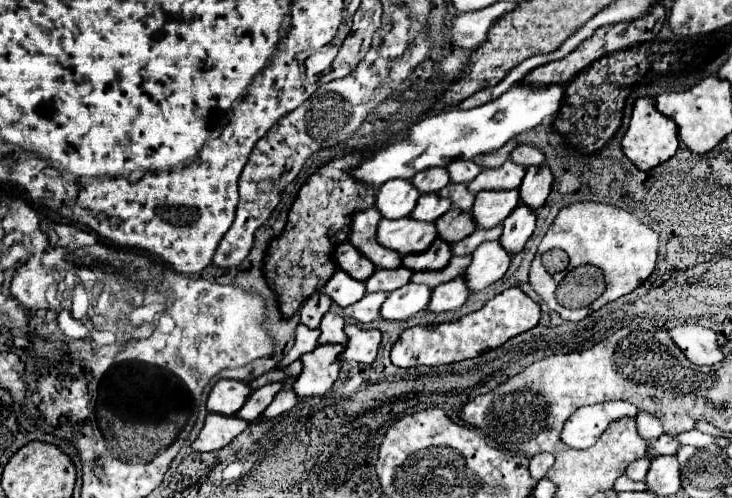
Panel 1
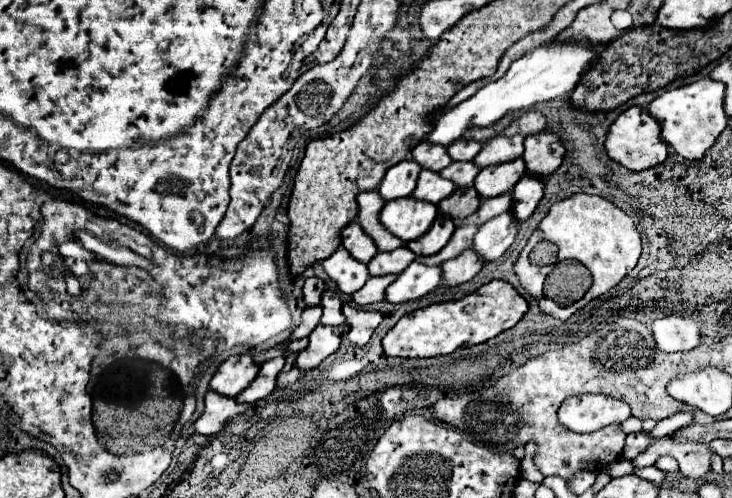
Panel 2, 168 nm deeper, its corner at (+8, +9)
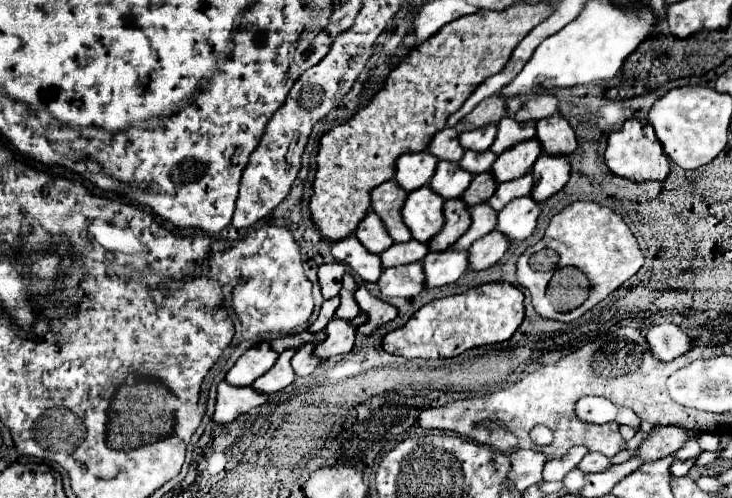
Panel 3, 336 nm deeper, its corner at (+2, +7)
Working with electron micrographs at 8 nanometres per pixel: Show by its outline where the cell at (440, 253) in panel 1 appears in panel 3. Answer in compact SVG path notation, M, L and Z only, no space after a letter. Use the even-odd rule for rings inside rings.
M449 199L449 201L445 201L445 209L443 211L445 211L445 225L443 225L441 233L437 233L429 241L429 249L431 251L449 249L471 225L469 207L465 205L463 199Z

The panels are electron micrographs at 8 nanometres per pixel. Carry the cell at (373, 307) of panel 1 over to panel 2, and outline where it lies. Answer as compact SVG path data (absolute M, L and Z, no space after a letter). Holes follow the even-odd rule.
M393 275L369 277L369 279L367 279L367 283L365 283L359 291L355 291L355 293L351 295L351 299L353 299L359 307L365 307L365 305L377 303L377 301L381 301L381 299L383 299L387 285L391 285L395 279L397 279L397 277L393 277Z

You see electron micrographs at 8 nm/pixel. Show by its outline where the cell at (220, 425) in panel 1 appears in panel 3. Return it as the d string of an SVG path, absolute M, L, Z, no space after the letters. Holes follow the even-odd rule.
M227 381L219 383L217 389L217 409L213 415L215 423L231 423L237 415L247 413L249 409L263 405L267 401L267 395L261 391L255 391L251 385L249 387L235 387L229 385Z

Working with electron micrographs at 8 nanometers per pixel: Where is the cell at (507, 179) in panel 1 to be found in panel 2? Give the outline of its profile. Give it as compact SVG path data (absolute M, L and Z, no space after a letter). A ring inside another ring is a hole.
M499 135L499 139L491 139L491 143L485 143L479 151L479 155L473 159L473 163L483 169L483 167L493 167L501 163L511 163L523 155L523 137L505 137Z

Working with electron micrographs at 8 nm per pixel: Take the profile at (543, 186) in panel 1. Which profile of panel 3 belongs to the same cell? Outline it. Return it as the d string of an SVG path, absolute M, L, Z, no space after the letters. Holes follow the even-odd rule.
M553 113L551 117L537 121L537 139L541 141L545 153L571 155L577 147L575 133L561 113Z

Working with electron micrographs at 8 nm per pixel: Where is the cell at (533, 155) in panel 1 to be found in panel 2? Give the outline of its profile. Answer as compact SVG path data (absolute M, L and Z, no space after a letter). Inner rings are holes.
M529 111L525 113L523 117L515 119L503 133L507 137L513 137L513 135L523 135L523 137L529 137L529 135L537 135L545 129L545 117L537 111Z

